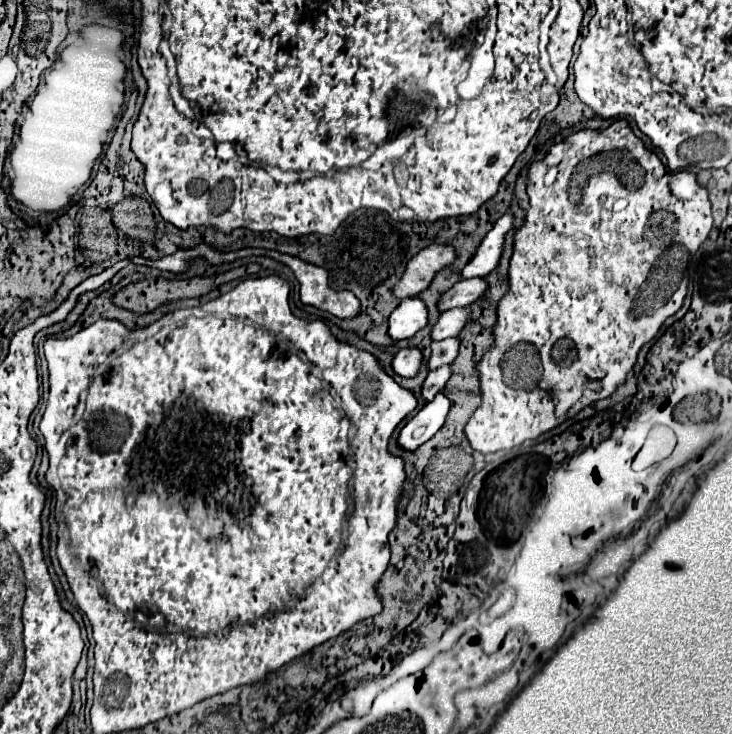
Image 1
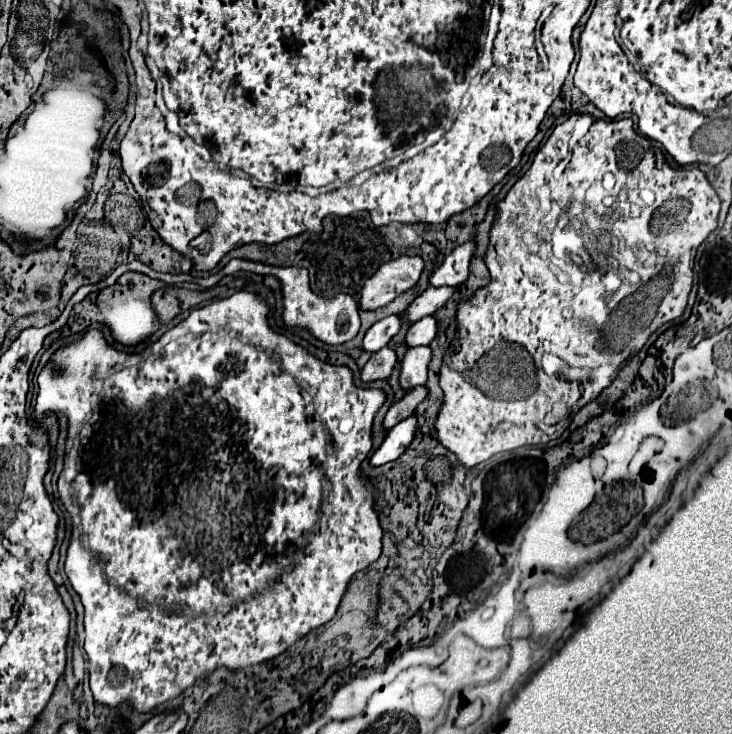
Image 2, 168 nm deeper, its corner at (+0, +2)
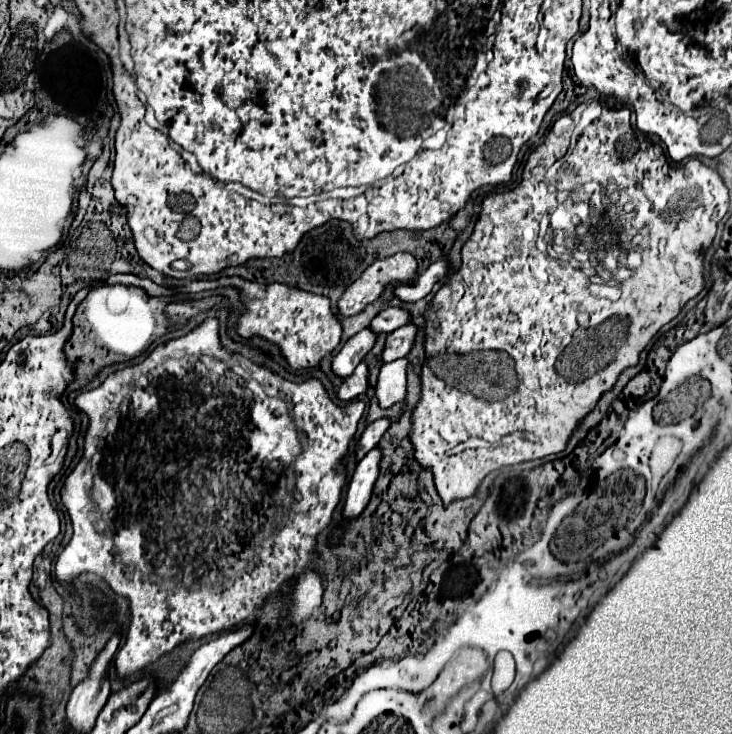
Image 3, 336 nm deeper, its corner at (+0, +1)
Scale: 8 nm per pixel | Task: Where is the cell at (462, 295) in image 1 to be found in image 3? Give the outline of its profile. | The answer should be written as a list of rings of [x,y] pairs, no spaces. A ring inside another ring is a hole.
[[[387,307],[375,315],[375,319],[369,323],[369,329],[375,331],[377,335],[379,333],[391,333],[397,327],[407,325],[409,319],[411,319],[411,315],[407,311],[403,311],[401,307]]]

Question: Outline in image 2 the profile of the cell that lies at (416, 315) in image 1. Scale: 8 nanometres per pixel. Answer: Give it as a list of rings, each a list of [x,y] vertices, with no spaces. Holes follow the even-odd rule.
[[[393,314],[393,316],[379,320],[377,324],[373,324],[367,330],[361,348],[367,352],[377,352],[379,348],[385,348],[389,344],[389,340],[401,330],[401,326],[403,326],[403,320],[399,314]]]

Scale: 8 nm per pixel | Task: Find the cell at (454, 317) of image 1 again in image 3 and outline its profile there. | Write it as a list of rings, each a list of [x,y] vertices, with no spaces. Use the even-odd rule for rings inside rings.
[[[403,325],[401,329],[395,329],[393,333],[389,333],[385,347],[383,347],[383,353],[381,353],[381,361],[391,363],[395,359],[405,357],[413,347],[415,333],[417,333],[415,325]]]

